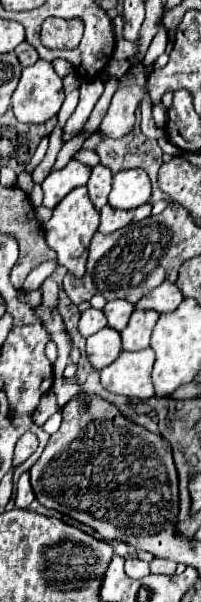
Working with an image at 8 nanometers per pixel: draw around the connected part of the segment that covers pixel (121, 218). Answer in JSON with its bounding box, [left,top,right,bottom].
[98,204,152,234]

